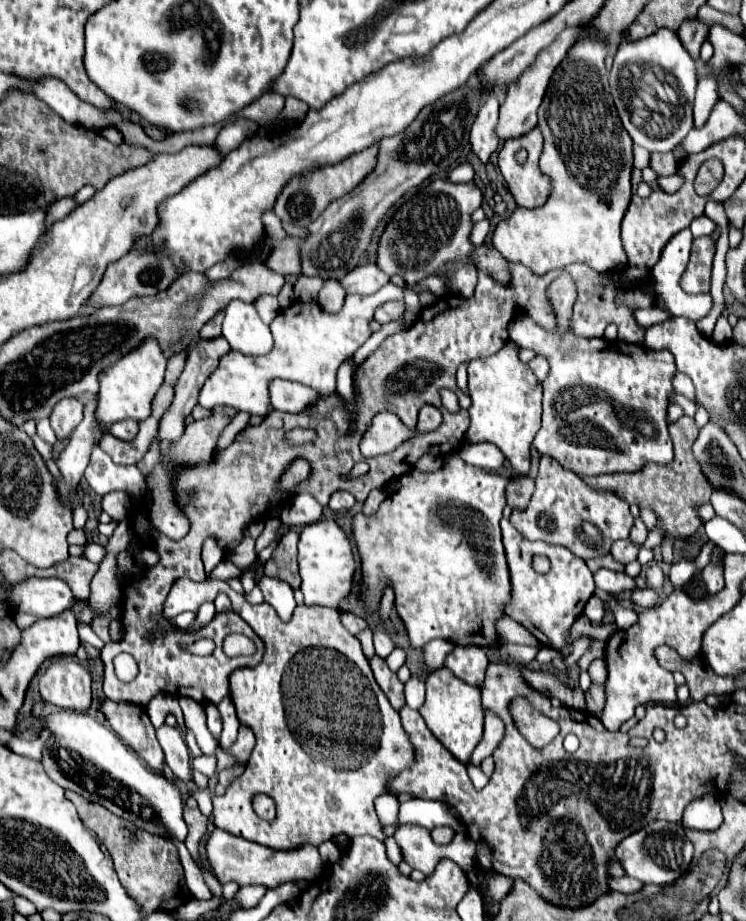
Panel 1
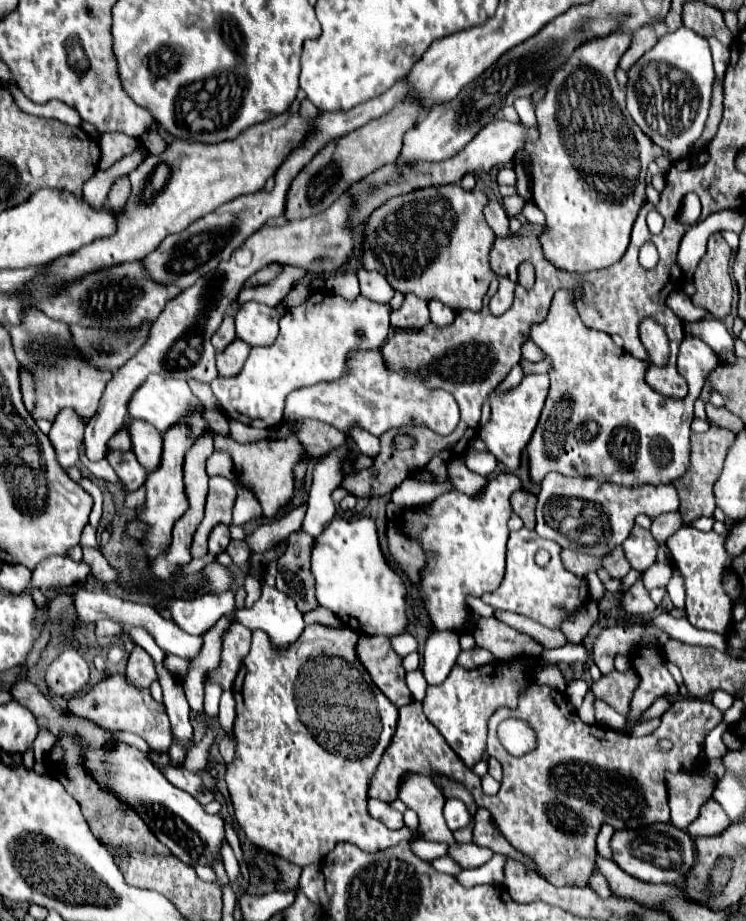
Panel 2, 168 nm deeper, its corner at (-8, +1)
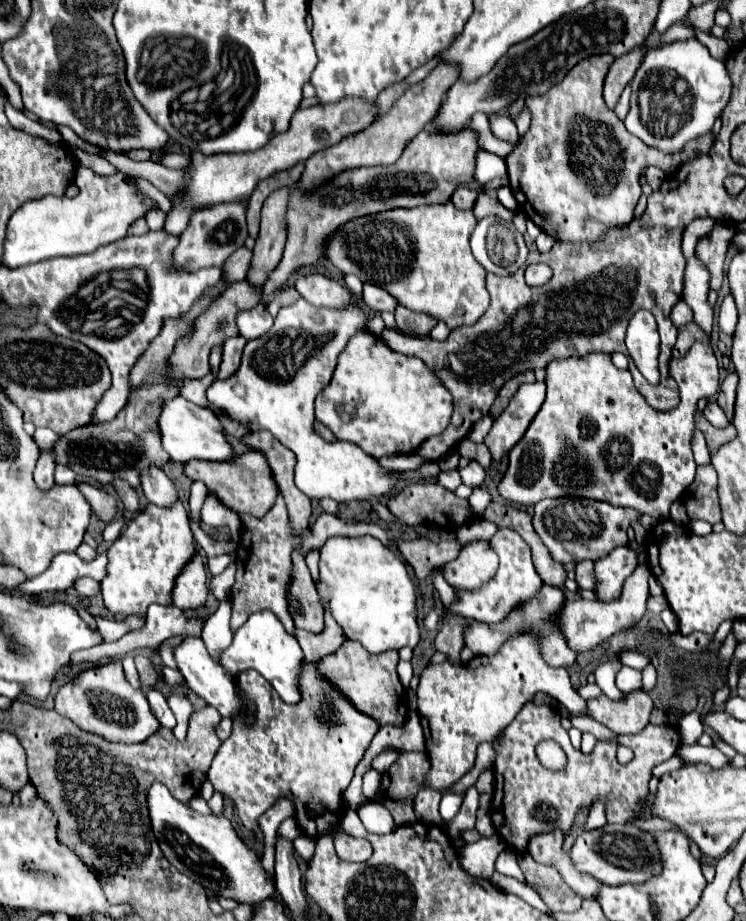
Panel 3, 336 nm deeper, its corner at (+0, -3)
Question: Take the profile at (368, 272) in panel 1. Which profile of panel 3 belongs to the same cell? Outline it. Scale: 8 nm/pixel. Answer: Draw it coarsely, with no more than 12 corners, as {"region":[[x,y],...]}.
{"region":[[365,282],[363,304],[373,312],[393,312],[397,300],[383,288]]}

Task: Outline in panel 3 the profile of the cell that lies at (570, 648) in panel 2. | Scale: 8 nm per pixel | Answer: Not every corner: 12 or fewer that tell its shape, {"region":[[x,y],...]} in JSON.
{"region":[[617,658],[598,665],[596,684],[612,700],[623,693],[615,684],[622,666]]}

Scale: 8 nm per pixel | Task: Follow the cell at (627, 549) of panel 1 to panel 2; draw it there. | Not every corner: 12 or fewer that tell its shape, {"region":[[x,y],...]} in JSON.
{"region":[[621,548],[603,556],[611,580],[621,580],[631,570]]}

